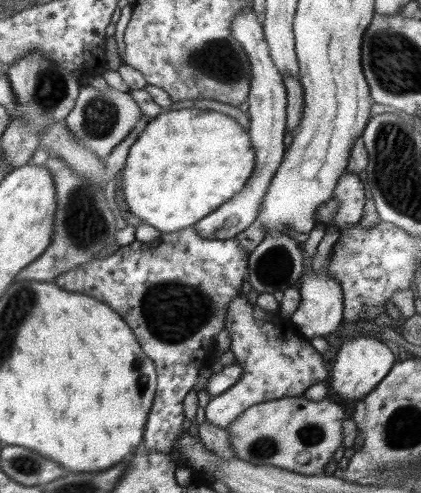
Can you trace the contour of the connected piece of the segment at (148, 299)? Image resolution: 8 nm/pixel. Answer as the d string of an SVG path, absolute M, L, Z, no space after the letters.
M195 225L162 234L156 242L150 241L150 244L156 244L154 266L150 262L146 262L146 266L142 264L142 250L140 250L142 243L144 242L135 240L131 244L121 246L108 258L102 260L94 258L86 261L84 265L72 267L54 277L52 283L70 292L79 292L102 301L122 316L122 320L130 326L144 354L155 365L155 372L158 375L157 390L153 406L148 412L142 445L145 450L169 454L174 444L181 440L183 433L186 432L183 428L185 418L182 410L183 401L198 382L200 363L215 352L216 336L225 329L226 310L230 300L241 293L244 274L249 270L250 256L240 247L236 238L226 240L200 238Z

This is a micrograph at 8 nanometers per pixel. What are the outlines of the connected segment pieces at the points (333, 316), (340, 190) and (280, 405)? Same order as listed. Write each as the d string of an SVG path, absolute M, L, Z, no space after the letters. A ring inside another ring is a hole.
M312 270L302 276L302 284L299 288L301 294L300 305L291 316L290 320L300 330L300 334L307 339L325 338L334 339L337 337L344 318L344 304L342 304L342 288L336 280L328 276L326 270L317 274Z
M346 170L340 176L339 184L332 192L332 198L340 201L340 206L338 212L334 214L334 220L331 224L338 228L344 228L360 221L366 204L363 183L358 175Z
M304 396L283 397L279 400L270 400L246 408L236 419L228 429L224 429L229 433L230 444L234 449L234 453L236 453L236 457L258 466L274 466L304 476L312 476L318 474L324 466L328 466L329 469L329 465L333 465L332 456L340 448L344 440L342 424L346 419L346 410L340 404L330 402L328 398L324 398L320 402L312 402L312 400L307 400ZM298 454L308 454L306 464L296 462Z

